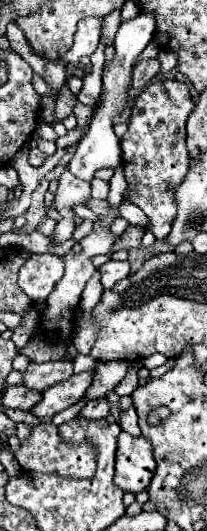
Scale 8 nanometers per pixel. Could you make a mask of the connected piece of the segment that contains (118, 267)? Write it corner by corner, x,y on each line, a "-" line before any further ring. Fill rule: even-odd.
109,260
107,264
99,266
97,272
101,274
101,284
103,284
103,288
107,290
107,288
111,288
115,282
119,282
119,280
123,280
123,278
129,276
129,262
127,262
127,260
125,260
125,262

